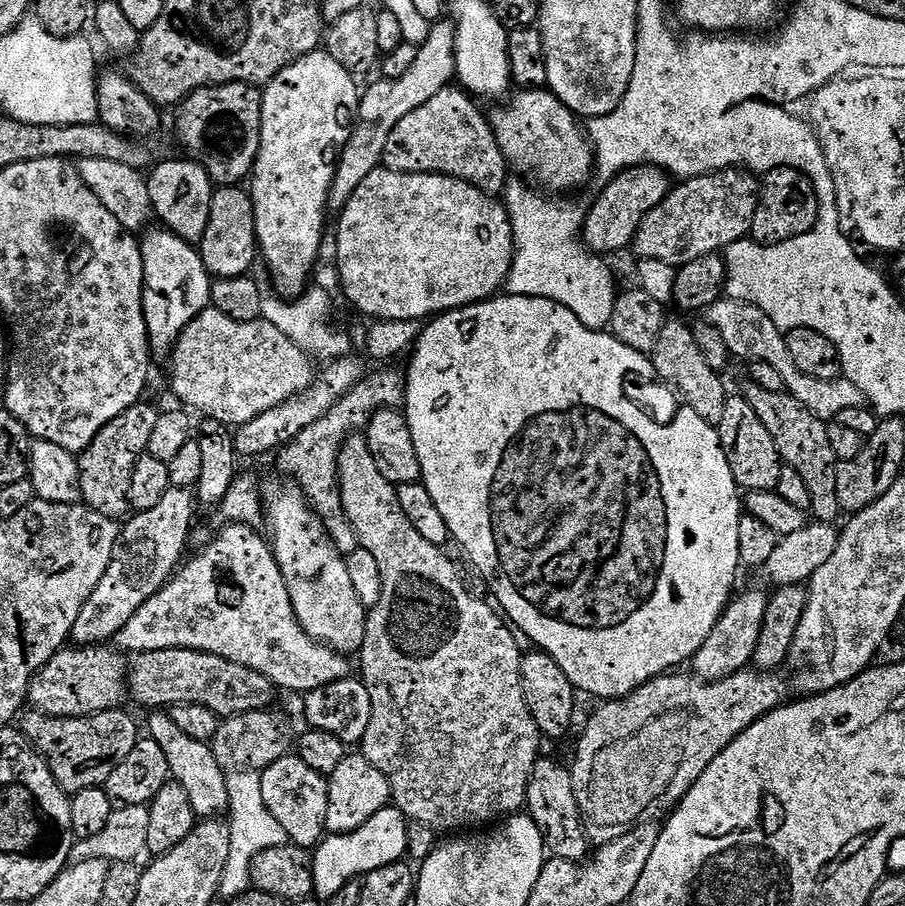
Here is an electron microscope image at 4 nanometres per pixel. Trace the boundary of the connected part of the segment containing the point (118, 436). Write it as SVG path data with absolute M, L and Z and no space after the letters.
M147 402L130 406L94 437L85 452L79 453L80 493L87 507L117 522L123 521L133 511L134 466L149 451L150 436L160 415Z

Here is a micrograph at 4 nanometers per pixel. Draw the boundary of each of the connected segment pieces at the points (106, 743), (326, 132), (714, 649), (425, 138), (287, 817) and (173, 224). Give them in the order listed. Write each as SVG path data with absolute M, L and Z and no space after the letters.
M35 710L29 711L29 716L23 717L22 731L28 740L44 748L47 756L52 757L52 767L56 769L56 775L64 781L67 789L77 789L79 792L92 788L101 787L100 778L104 776L102 770L86 770L80 776L80 770L86 764L96 764L98 760L90 758L104 758L112 756L114 750L120 750L122 744L126 746L137 746L138 735L136 735L136 724L124 713L124 710L109 710L106 712L95 712L92 716L45 716L44 713Z
M317 50L311 52L309 56L303 56L290 66L279 72L274 79L268 81L262 92L260 101L260 152L256 155L256 166L250 176L250 195L252 198L252 209L256 215L256 235L274 244L289 246L296 244L299 240L309 242L313 235L326 236L326 226L324 226L324 207L328 204L328 195L332 192L332 183L336 180L336 163L340 160L340 151L348 144L348 139L354 136L354 121L357 119L360 110L362 93L356 89L353 73L348 72L340 65L331 51Z
M748 592L745 596L737 595L735 599L729 603L728 607L724 609L724 615L721 616L720 621L714 626L714 630L710 634L710 638L706 638L706 642L698 649L696 655L692 657L690 664L694 666L695 675L701 680L714 681L725 680L745 671L756 659L756 647L760 641L760 631L764 625L766 618L766 610L768 609L769 597L763 596L760 592Z
M441 87L434 98L405 112L384 147L383 167L395 172L430 172L434 176L444 176L444 170L448 170L448 176L456 180L465 180L489 194L500 194L496 192L503 190L510 165L492 133L489 117L476 109L477 101L469 93L456 88Z
M291 754L278 759L267 769L260 772L260 781L262 782L262 802L266 802L266 810L270 810L270 814L274 814L274 819L278 821L278 826L282 826L282 830L286 830L289 841L298 847L315 849L317 845L325 839L328 810L328 781L321 776L319 772L310 770L310 766L306 766L306 762L302 762L299 754Z
M191 158L184 160L164 160L151 169L152 176L147 177L152 211L158 217L165 229L187 240L196 246L203 240L214 203L214 185L208 176L208 171Z

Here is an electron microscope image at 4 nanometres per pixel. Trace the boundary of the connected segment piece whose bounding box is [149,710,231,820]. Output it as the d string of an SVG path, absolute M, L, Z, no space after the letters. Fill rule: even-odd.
M155 711L151 716L153 717L150 720L149 735L166 754L171 777L186 788L197 817L205 820L223 815L231 803L228 788L229 779L218 764L211 745L207 741L190 738L188 734L183 733L171 715L165 711ZM223 811L224 813L222 813Z

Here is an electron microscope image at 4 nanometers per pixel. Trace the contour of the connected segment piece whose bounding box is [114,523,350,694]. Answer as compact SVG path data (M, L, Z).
M247 524L227 525L222 531L224 533L201 556L188 560L160 592L138 609L125 628L116 633L115 647L125 654L175 648L209 652L262 674L277 689L285 688L299 694L313 692L330 682L349 679L349 657L310 638L297 622L288 587L276 565L276 555L272 553L269 541L265 537L263 540L256 531Z

